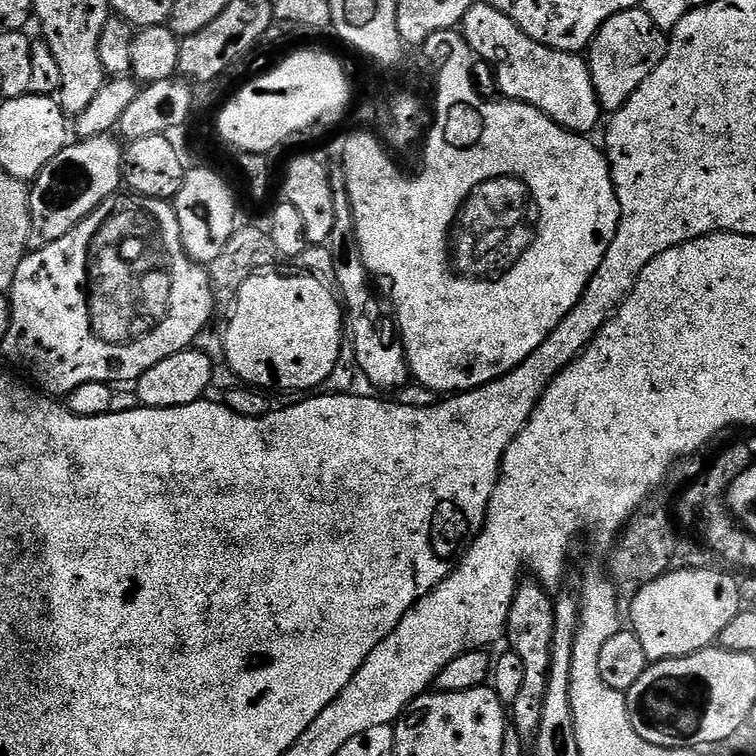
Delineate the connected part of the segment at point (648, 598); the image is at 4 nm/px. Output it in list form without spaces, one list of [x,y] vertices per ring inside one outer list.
[[[671,569],[665,570],[660,577],[642,585],[636,595],[631,597],[632,624],[638,642],[642,642],[642,650],[646,650],[646,658],[650,662],[673,660],[701,652],[703,648],[713,647],[719,641],[722,630],[742,611],[740,586],[737,577],[727,576],[723,570],[717,569]]]

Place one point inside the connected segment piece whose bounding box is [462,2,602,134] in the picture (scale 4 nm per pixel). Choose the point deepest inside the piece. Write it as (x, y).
(558, 84)

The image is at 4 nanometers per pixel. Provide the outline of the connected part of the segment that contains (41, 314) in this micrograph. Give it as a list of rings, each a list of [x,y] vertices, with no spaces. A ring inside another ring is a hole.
[[[117,194],[101,202],[85,220],[78,222],[74,230],[66,234],[66,238],[58,238],[58,242],[50,242],[50,246],[29,251],[22,258],[10,289],[12,317],[10,330],[6,330],[6,338],[2,341],[4,356],[13,364],[11,365],[13,369],[21,368],[33,385],[39,386],[45,393],[56,398],[67,397],[68,393],[86,382],[98,382],[109,386],[124,384],[127,380],[135,382],[142,374],[146,374],[146,370],[158,366],[158,362],[179,352],[189,351],[195,345],[192,343],[199,338],[200,331],[207,326],[208,319],[212,316],[212,307],[216,304],[215,298],[217,299],[212,279],[208,277],[208,268],[191,260],[182,246],[182,234],[175,207],[169,201],[155,200],[149,196],[138,196],[136,202],[135,194]],[[116,206],[140,206],[142,212],[134,210],[134,212],[112,214],[106,220],[108,226],[104,228],[104,232],[96,236],[98,242],[94,244],[94,252],[100,252],[102,240],[112,240],[112,230],[114,238],[120,234],[120,230],[124,232],[136,230],[124,238],[118,238],[116,242],[116,252],[120,254],[120,262],[124,264],[122,272],[118,272],[122,276],[104,274],[96,276],[94,280],[94,300],[90,304],[92,306],[92,334],[90,334],[82,300],[82,296],[86,294],[80,292],[84,260],[88,258],[84,246],[88,236],[96,230],[96,226],[102,222],[108,210]]]

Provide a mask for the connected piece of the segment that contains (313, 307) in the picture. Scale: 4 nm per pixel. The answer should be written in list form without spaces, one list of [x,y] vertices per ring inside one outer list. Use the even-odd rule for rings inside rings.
[[[276,274],[251,276],[236,289],[236,305],[232,308],[228,329],[224,332],[224,356],[228,359],[233,374],[240,379],[237,381],[253,389],[281,388],[284,392],[300,392],[296,394],[319,389],[330,370],[334,370],[340,343],[346,338],[346,316],[341,301],[331,287],[328,289],[322,281],[315,280],[312,276],[272,275]]]

